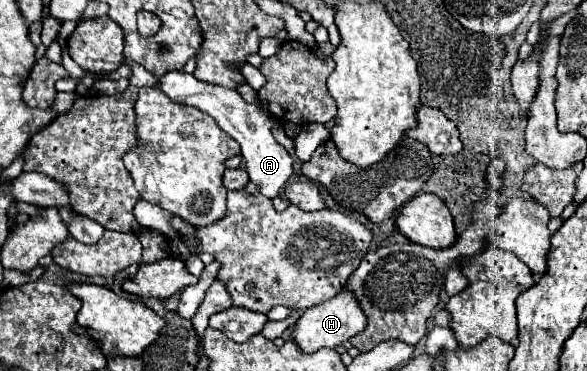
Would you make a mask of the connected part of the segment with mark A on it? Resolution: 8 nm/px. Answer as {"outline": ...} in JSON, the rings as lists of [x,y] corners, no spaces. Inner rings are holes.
{"outline":[[[183,71],[165,73],[165,77],[159,79],[159,89],[165,95],[169,95],[175,103],[195,107],[195,109],[207,113],[209,117],[213,117],[215,123],[241,145],[241,157],[247,163],[249,179],[259,185],[259,189],[265,197],[273,199],[279,195],[281,187],[287,183],[287,179],[293,173],[293,159],[285,151],[285,147],[279,145],[275,141],[275,137],[271,135],[275,121],[273,121],[273,117],[269,117],[269,113],[265,113],[265,109],[261,109],[259,103],[249,105],[243,101],[243,97],[237,91],[219,89],[217,85],[205,85],[203,81],[197,81],[191,73],[183,73]]]}

